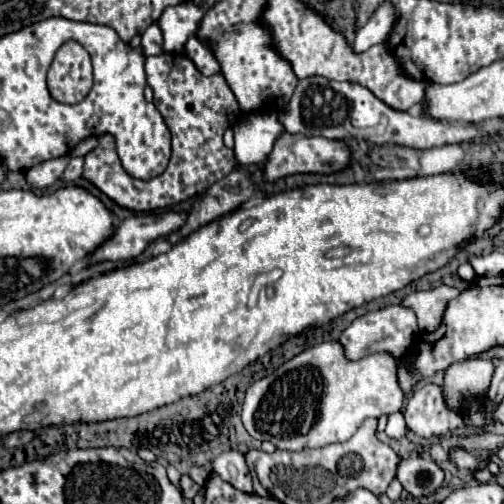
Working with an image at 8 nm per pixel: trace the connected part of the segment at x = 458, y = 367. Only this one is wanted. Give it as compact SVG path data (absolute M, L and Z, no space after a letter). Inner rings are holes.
M468 358L464 362L448 366L444 376L446 404L458 410L458 406L462 406L462 402L468 402L468 398L474 398L474 394L486 394L492 374L494 364L482 358Z

